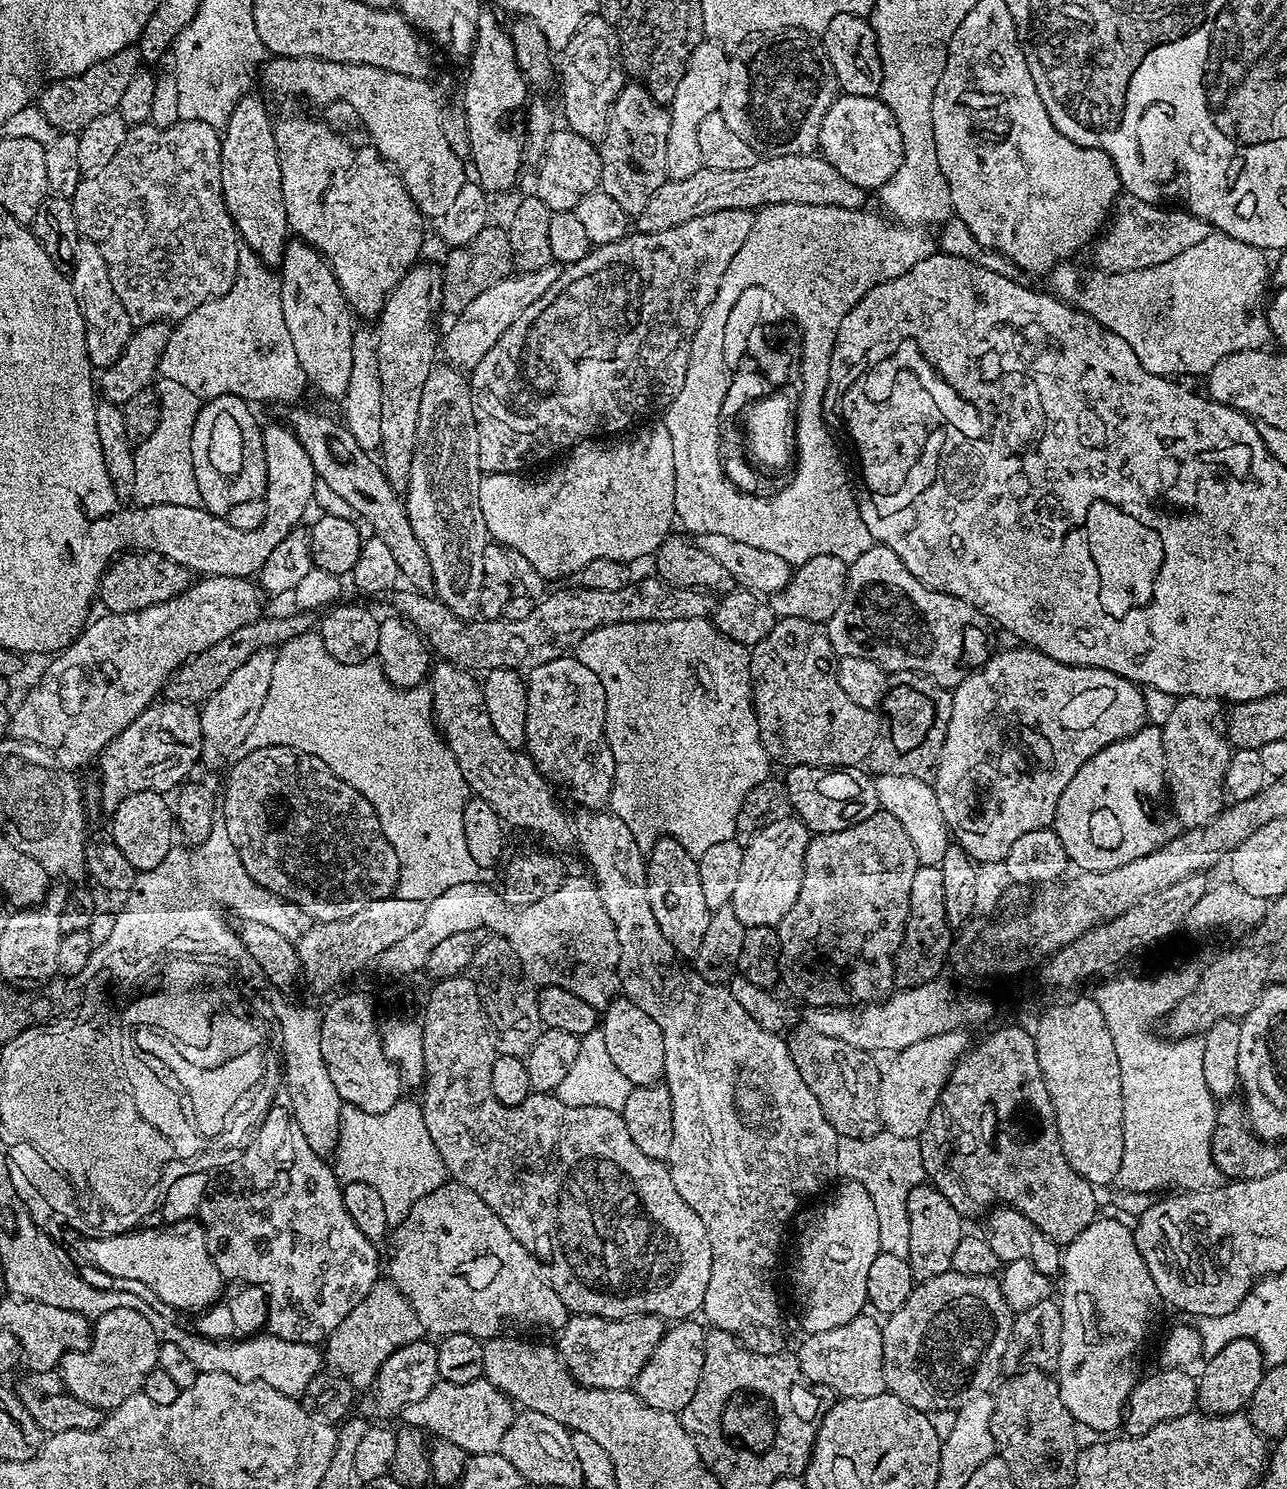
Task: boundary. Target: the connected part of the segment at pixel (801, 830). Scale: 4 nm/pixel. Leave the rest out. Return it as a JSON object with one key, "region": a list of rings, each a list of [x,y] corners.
{"region":[[[789,818],[770,822],[770,826],[747,841],[742,878],[738,878],[738,886],[730,905],[745,929],[779,926],[782,918],[786,918],[790,906],[794,906],[798,898],[798,890],[802,890],[802,870],[809,839],[808,827],[798,818]]]}

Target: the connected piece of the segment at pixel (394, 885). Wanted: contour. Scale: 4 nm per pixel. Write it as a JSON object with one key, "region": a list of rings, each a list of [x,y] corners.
{"region":[[[272,745],[270,747],[260,747],[260,748],[252,748],[249,749],[248,754],[243,753],[238,759],[235,759],[231,766],[227,769],[228,776],[226,778],[226,788],[224,790],[224,796],[222,792],[222,799],[220,802],[220,816],[222,819],[222,828],[223,831],[226,831],[230,837],[230,842],[234,843],[234,848],[236,852],[240,856],[240,861],[243,864],[243,868],[246,870],[248,874],[250,874],[250,878],[256,885],[260,888],[267,890],[267,892],[271,893],[273,897],[282,899],[287,903],[290,903],[294,908],[295,906],[300,908],[308,917],[310,917],[311,921],[315,923],[326,923],[332,921],[342,921],[345,920],[346,917],[350,916],[354,910],[353,904],[350,906],[352,902],[352,898],[356,895],[364,896],[365,899],[384,899],[390,895],[393,895],[397,891],[399,882],[400,882],[400,863],[398,862],[398,858],[394,854],[394,846],[390,846],[389,840],[386,838],[384,834],[382,834],[381,823],[378,821],[377,811],[374,810],[374,806],[370,804],[370,802],[366,801],[364,795],[360,794],[358,790],[354,788],[354,786],[350,786],[348,782],[343,782],[342,778],[338,778],[336,774],[334,774],[334,770],[330,769],[330,766],[326,765],[326,762],[322,761],[320,758],[315,758],[314,755],[308,755],[305,752],[298,752],[294,748],[286,748],[280,745]]]}

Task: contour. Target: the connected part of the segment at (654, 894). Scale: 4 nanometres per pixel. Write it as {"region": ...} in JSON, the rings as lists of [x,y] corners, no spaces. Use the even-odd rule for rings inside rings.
{"region":[[[671,838],[657,840],[646,856],[650,910],[654,910],[654,918],[658,918],[662,934],[666,934],[670,946],[680,958],[695,958],[702,950],[702,938],[706,934],[706,926],[710,926],[714,911],[706,906],[706,897],[702,895],[702,878],[698,878],[696,862],[697,857],[693,853],[687,852]]]}

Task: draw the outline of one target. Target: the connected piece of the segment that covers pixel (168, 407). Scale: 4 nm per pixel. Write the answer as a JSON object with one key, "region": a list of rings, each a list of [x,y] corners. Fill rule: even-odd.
{"region":[[[161,379],[159,383],[160,421],[158,422],[158,430],[154,430],[154,434],[150,434],[150,438],[139,441],[138,447],[135,449],[132,492],[137,498],[135,501],[142,506],[177,504],[178,506],[199,509],[201,507],[200,495],[198,494],[198,482],[194,478],[194,462],[192,461],[192,427],[200,413],[202,400],[186,394],[184,388],[176,382]]]}

